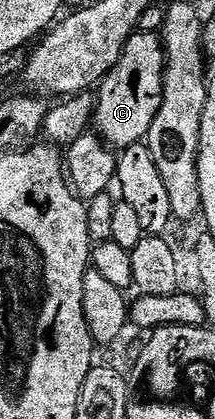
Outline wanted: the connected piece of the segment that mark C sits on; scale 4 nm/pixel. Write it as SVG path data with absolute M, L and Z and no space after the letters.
M136 30L123 47L117 65L94 92L94 130L100 139L112 149L132 147L146 140L149 125L157 117L163 100L163 74L167 71L167 59L163 56L163 40L154 31Z

